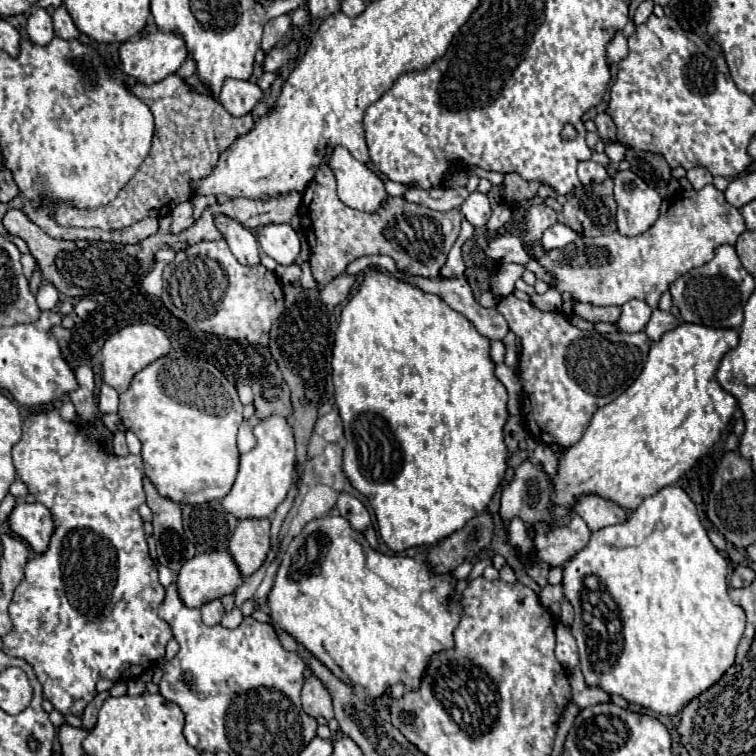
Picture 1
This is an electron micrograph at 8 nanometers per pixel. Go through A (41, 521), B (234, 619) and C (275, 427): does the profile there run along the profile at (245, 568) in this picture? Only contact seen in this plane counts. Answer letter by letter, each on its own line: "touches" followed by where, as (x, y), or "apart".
A: apart
B: apart
C: touches (254, 518)

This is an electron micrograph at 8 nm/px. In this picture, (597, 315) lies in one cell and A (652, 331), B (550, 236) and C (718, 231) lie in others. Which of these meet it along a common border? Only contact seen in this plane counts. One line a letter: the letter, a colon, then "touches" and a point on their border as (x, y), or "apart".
A: apart
B: apart
C: touches (596, 305)

